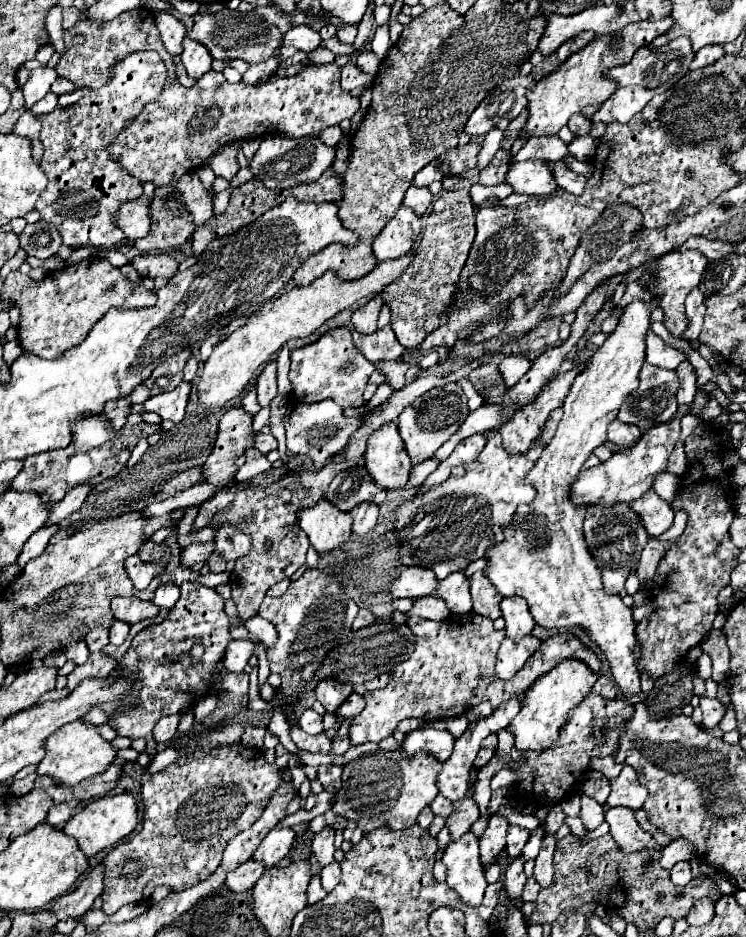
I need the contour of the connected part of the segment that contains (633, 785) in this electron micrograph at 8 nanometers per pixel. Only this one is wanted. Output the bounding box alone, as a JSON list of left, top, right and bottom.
[603,766,647,810]

